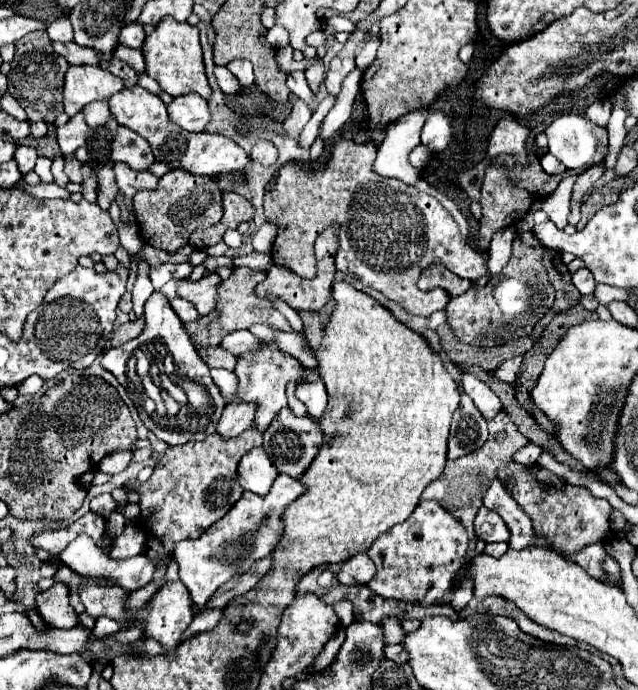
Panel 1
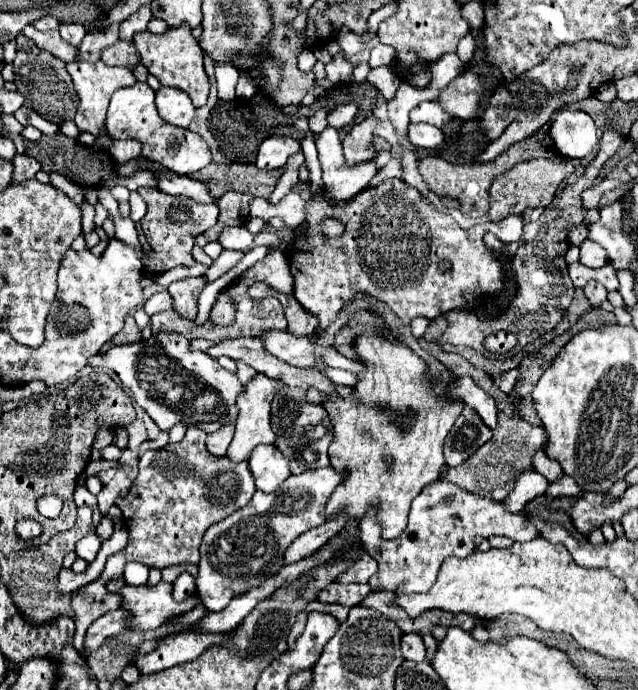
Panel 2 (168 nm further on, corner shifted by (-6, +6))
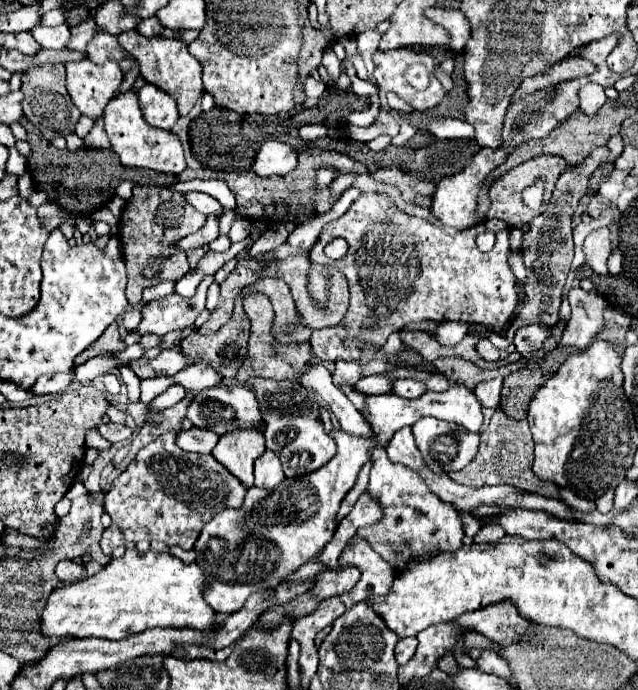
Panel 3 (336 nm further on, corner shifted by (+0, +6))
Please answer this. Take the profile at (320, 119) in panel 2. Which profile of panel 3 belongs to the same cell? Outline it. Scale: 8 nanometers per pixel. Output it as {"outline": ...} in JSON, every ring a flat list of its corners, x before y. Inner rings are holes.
{"outline":[[301,125,299,127,299,137,305,141,313,141,317,137,325,137,327,127,325,125]]}

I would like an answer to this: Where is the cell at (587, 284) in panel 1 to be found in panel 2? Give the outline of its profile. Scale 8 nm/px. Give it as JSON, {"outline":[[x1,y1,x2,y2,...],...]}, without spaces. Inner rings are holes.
{"outline":[[587,281,587,285,583,287,583,293,589,299,593,309,601,307,601,303,607,299,607,289,601,283,597,283,597,281]]}

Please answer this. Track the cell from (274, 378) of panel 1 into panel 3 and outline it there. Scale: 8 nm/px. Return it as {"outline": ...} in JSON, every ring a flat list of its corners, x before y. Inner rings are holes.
{"outline":[[249,427,249,429,237,429,231,431,227,435,223,435,219,439,219,445,215,447,215,451,211,453,223,467,227,467,227,471,231,471,241,483,245,483,247,487,253,485,253,461,263,455,265,451,265,435,263,431,259,431,259,427]]}

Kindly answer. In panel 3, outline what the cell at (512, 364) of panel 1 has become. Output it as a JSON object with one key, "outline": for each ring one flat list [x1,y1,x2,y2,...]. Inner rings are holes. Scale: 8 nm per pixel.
{"outline":[[491,379,491,381,483,381,479,383,479,387,475,387,475,397,479,399,479,403,483,407,497,407,499,405,499,393,503,387,503,379]]}

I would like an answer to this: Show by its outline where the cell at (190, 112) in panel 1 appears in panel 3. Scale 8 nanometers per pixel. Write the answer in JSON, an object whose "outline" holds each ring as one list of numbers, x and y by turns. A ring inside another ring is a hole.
{"outline":[[145,83,139,89,139,105,141,105,145,121,153,127,171,131,171,127,179,119,175,99,169,93,163,93,161,89,153,87,151,83]]}

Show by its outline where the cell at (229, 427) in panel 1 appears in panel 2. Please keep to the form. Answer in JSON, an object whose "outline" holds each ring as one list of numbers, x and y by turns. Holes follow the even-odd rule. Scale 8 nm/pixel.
{"outline":[[223,425,219,431,215,431,213,435,207,435,207,451,211,455,217,455,217,457,223,457,231,439,233,439,233,431,235,427,233,425]]}

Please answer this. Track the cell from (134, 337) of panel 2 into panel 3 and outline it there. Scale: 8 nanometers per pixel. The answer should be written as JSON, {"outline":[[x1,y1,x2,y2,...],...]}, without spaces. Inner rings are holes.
{"outline":[[113,323,95,343,91,343,91,347,87,351,83,351,83,355,79,355,79,359,75,359,75,365,81,365,81,363,89,361,91,357,97,357,97,355,103,355,103,353,109,353,109,351,123,351,125,347,127,345,121,339,119,325]]}

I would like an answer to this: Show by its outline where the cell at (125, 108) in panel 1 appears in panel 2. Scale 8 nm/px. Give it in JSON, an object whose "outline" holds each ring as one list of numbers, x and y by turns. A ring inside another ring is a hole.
{"outline":[[135,83,131,87,117,89,111,95,105,125,111,139,137,139,141,143,141,157,159,163,173,173,191,175,211,163,211,151,197,133,169,125,159,117,155,109,155,91,147,83]]}

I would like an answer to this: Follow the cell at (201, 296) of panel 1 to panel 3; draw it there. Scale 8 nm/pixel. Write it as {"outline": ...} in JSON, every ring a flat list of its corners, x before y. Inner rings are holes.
{"outline":[[207,276,201,281,198,290,193,297,181,297,179,293,171,293,167,297,149,301,143,305,143,321,137,327,141,335,145,333,157,333,165,335,169,331,183,329,187,325,193,325,197,315,206,307,207,291,214,276]]}

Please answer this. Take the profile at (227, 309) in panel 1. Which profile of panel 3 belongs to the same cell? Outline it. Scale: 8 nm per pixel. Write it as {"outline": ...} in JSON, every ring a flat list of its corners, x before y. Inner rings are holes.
{"outline":[[237,305,237,309,233,311,231,321,229,321,227,325,223,325,217,333,213,333,213,335,195,333,195,335,191,335,191,337,187,337,187,339,181,341,181,349,183,349,195,363,197,363,197,361,209,361,221,375,225,375,225,379,223,379,223,383,221,383,221,385,225,385,225,381,235,379,237,369,241,367,241,363,243,363,245,357,247,357,247,339,249,339,249,335,251,335,251,321,249,321,249,317,245,315,245,311]]}

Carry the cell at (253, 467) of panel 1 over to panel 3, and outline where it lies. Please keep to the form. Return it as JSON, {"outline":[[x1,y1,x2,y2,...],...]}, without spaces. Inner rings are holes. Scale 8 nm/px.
{"outline":[[265,451,255,459,255,487,273,489,285,479,279,457,273,451]]}

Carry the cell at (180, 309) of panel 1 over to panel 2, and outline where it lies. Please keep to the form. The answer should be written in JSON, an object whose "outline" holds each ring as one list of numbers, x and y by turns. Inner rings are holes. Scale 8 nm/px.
{"outline":[[167,291,153,295,153,297,151,297,149,301,145,301,145,305,143,305,143,309,145,309,145,313,147,313,149,317,153,317,155,313,165,311,165,309,169,309,169,307,171,307,171,297,169,297]]}

